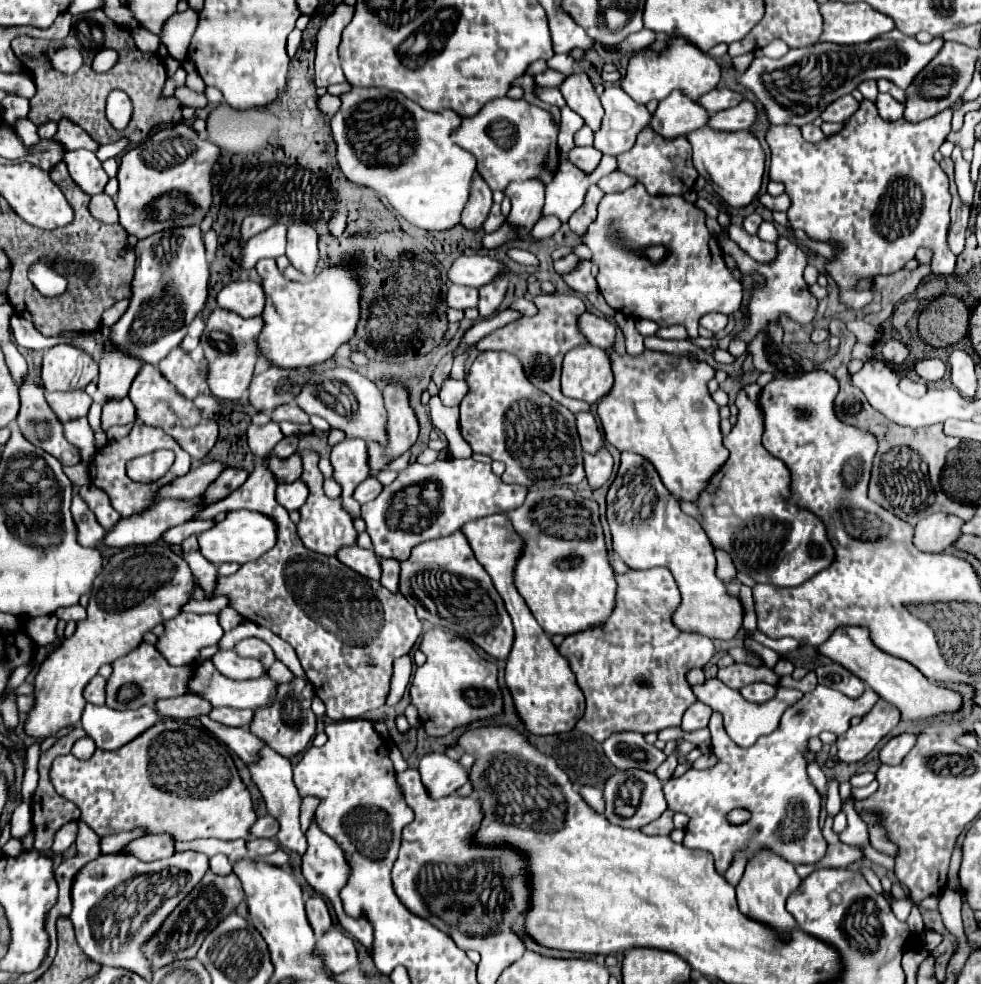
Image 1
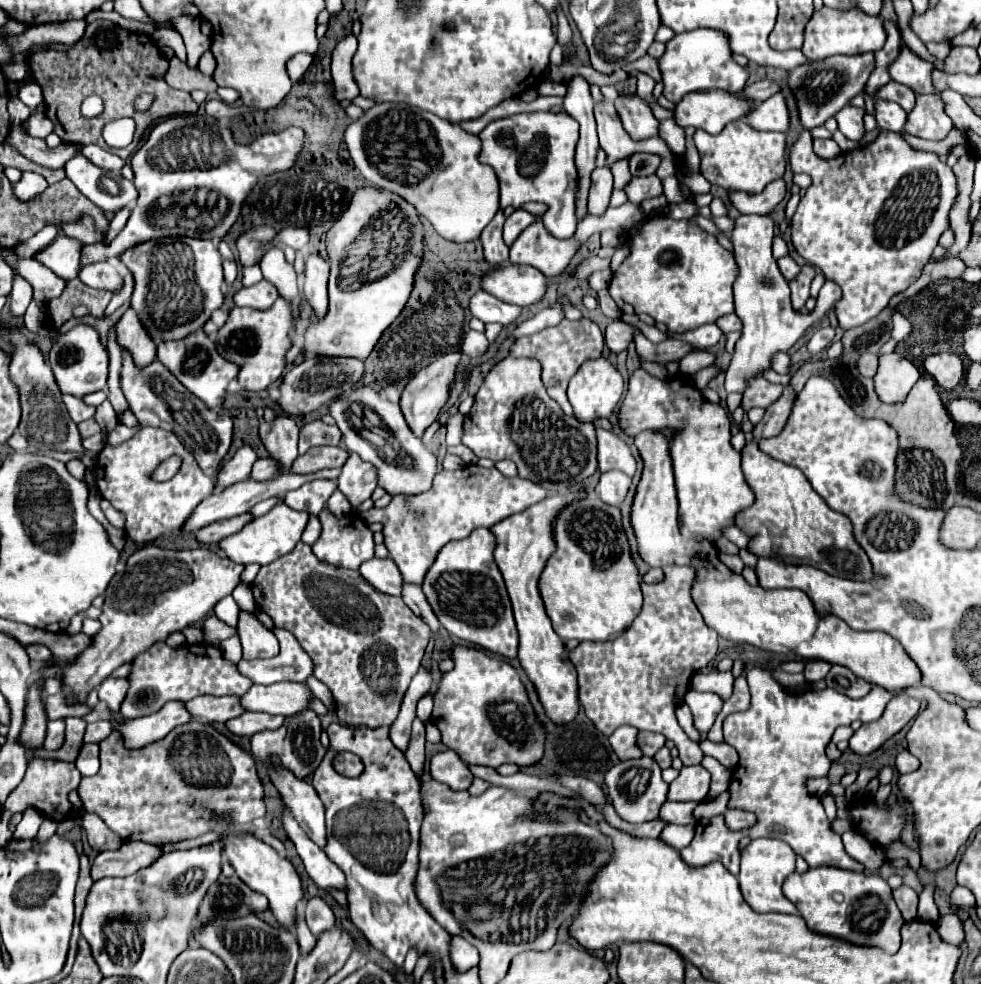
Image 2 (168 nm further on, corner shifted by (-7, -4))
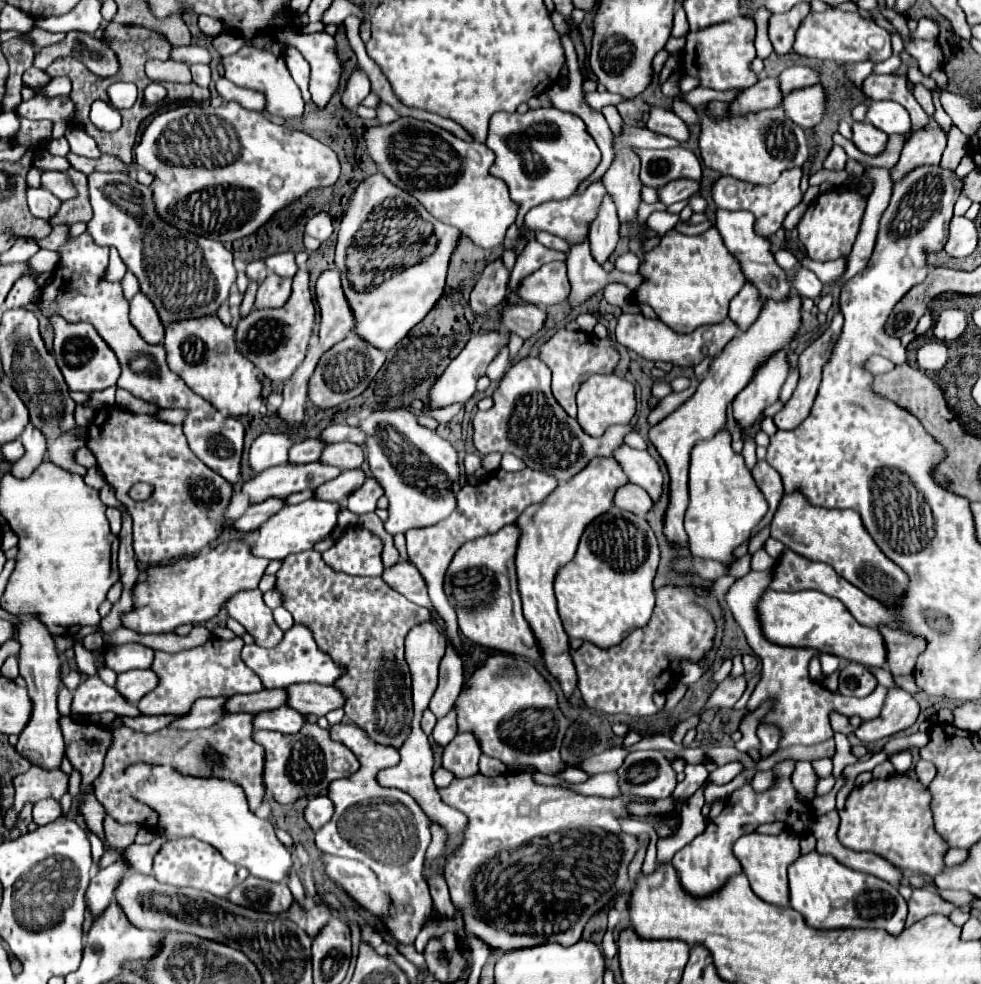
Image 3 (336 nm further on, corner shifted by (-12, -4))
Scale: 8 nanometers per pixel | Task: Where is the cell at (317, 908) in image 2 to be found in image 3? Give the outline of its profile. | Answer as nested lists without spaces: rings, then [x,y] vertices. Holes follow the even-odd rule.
[[[324,903],[314,905],[312,909],[306,911],[306,933],[314,939],[318,935],[318,931],[328,923],[330,919],[330,911]]]

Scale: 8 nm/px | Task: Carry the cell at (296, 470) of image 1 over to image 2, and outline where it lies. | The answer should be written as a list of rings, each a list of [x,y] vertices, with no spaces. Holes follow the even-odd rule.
[[[311,447],[305,455],[299,455],[293,461],[291,471],[297,475],[307,475],[325,467],[341,467],[347,457],[349,453],[339,447]]]

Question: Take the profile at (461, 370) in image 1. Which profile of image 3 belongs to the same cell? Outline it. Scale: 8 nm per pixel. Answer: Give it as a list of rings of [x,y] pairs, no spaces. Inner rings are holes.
[[[528,241],[526,249],[522,251],[522,255],[518,257],[512,273],[510,273],[510,291],[518,291],[518,283],[522,283],[522,279],[526,275],[532,275],[534,271],[538,271],[542,265],[550,263],[550,261],[562,261],[566,259],[566,253],[558,253],[552,249],[546,249],[544,245],[540,245],[538,241]]]

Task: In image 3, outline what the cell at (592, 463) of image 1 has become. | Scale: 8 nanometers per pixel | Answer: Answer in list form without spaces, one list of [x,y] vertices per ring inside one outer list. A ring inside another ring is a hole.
[[[628,483],[628,485],[624,485],[624,487],[620,487],[616,491],[614,505],[622,507],[622,509],[634,513],[634,515],[642,515],[644,517],[652,509],[652,499],[642,487],[638,487],[634,483]]]

